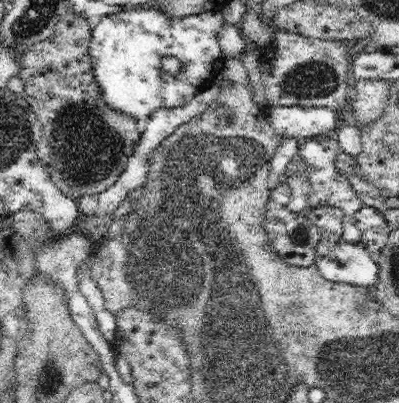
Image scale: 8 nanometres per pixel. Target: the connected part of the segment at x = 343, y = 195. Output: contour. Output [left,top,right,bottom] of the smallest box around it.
[298,134,364,242]

